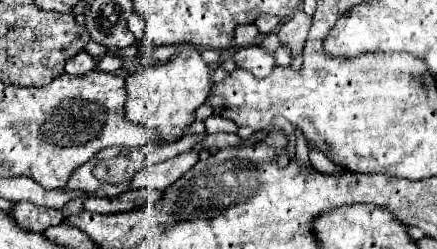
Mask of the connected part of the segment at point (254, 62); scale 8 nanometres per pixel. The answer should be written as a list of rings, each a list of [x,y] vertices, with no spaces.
[[[248,46],[240,48],[236,54],[236,66],[252,72],[256,78],[264,78],[274,68],[274,56],[270,56],[262,46]]]

